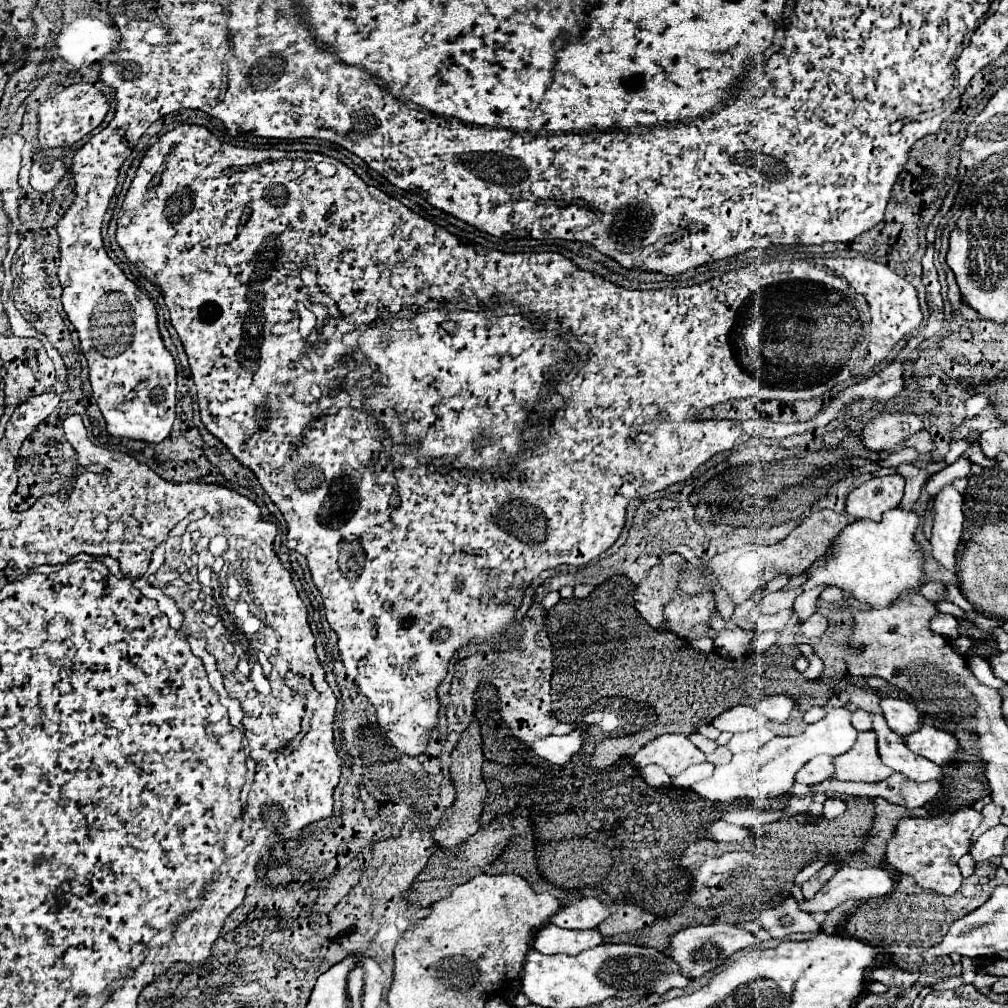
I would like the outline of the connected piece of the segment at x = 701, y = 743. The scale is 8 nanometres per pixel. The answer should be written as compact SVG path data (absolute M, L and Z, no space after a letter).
M699 732L690 735L689 739L693 744L696 744L697 748L706 753L715 751L718 747L718 744L715 741L705 738Z

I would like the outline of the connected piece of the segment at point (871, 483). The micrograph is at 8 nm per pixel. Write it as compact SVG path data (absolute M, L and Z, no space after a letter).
M901 474L871 478L857 486L847 496L847 514L853 518L869 518L879 520L879 516L887 510L893 510L899 506L903 498L905 478Z

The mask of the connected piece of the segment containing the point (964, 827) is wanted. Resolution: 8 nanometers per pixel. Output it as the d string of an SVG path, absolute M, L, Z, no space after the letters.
M963 808L955 814L939 814L929 818L903 818L897 824L893 838L887 842L887 862L899 872L909 874L919 886L937 894L951 896L961 886L961 872L957 868L959 858L969 850L971 834L981 824L983 814L973 808Z

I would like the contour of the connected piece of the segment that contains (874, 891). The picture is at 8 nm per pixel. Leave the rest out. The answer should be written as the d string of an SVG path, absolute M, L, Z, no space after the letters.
M843 866L837 870L837 874L815 894L813 900L805 900L801 902L799 906L805 910L805 912L829 912L833 908L837 908L839 904L843 904L845 900L869 900L869 898L879 898L879 896L887 896L891 894L895 888L895 880L893 876L883 870L883 868L849 868L849 866Z

